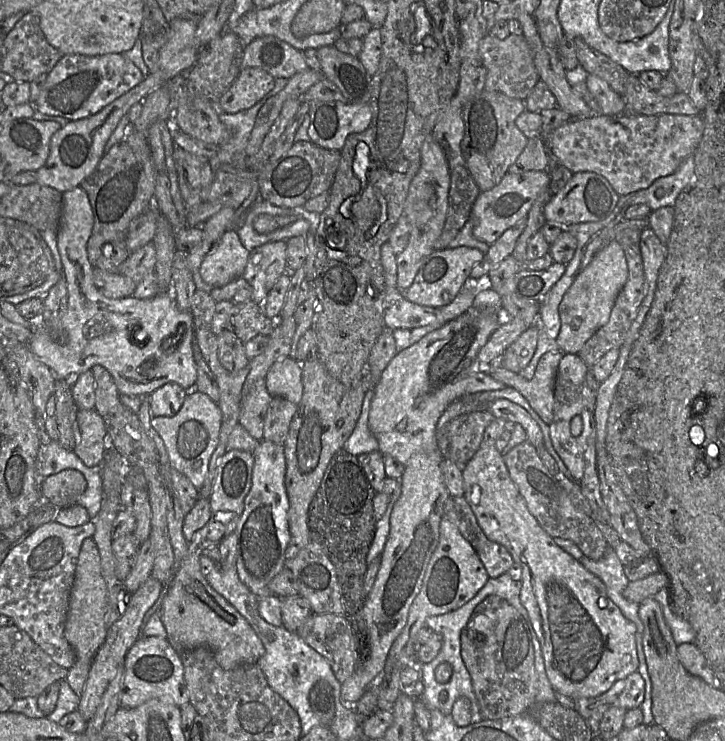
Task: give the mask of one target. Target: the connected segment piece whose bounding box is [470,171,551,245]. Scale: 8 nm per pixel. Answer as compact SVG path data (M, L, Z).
M550 171L507 173L493 189L480 192L472 206L470 217L474 237L489 245L493 244L506 230L527 217L534 201L549 189L550 181Z

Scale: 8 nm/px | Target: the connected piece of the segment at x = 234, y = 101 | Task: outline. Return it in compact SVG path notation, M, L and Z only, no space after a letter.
M257 68L241 69L217 102L219 111L236 114L254 107L274 87L275 79Z

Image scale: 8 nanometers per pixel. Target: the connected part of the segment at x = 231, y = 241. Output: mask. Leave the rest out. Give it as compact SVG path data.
M230 229L204 258L200 276L212 287L224 286L243 275L249 254L236 230Z

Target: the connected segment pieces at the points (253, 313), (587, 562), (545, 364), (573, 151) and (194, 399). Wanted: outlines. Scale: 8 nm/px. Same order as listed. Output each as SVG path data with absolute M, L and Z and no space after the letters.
M248 301L234 304L226 323L226 329L246 343L256 336L269 336L275 323L276 320L266 317L261 305Z
M559 537L554 538L554 541L565 552L570 554L573 558L579 560L588 571L590 571L592 574L596 575L602 580L602 582L604 583L606 587L606 591L607 591L609 598L620 608L623 615L636 625L635 640L636 640L637 657L639 661L637 672L641 675L645 683L645 696L639 708L643 712L643 723L646 725L650 725L654 723L654 717L652 714L652 683L651 683L651 679L648 673L648 668L647 668L646 659L645 659L644 650L643 650L643 643L642 643L644 627L638 614L639 603L629 601L623 596L623 591L628 585L628 583L630 582L627 576L625 575L624 565L618 558L615 552L615 549L610 548L609 544L602 558L598 560L592 560L586 557L573 541L559 538Z
M552 351L542 355L531 380L526 380L519 373L511 372L497 364L487 367L486 370L495 380L517 389L549 426L553 421L555 382L563 354L561 351Z
M603 115L571 119L556 128L547 145L559 165L574 173L602 175L622 196L649 187L656 179L672 174L683 160L693 156L704 130L702 115Z
M196 389L188 391L181 409L174 416L151 417L151 425L164 443L171 466L184 474L198 490L205 482L211 456L218 446L221 423L218 404Z

